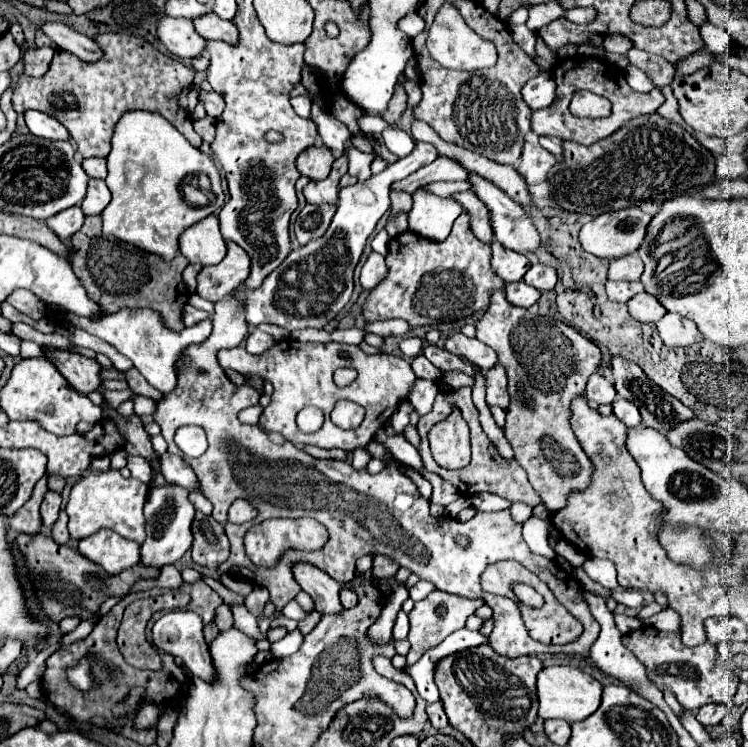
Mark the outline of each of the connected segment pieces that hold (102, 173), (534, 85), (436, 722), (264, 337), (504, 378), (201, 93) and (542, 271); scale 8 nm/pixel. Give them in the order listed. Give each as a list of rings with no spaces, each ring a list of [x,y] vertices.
[[[102,157],[84,159],[84,161],[82,161],[82,167],[84,167],[84,171],[86,171],[90,177],[98,177],[98,179],[104,179],[104,177],[106,177],[106,159],[102,159]]]
[[[540,73],[538,77],[530,79],[524,85],[522,95],[524,95],[524,101],[528,103],[528,107],[532,111],[536,111],[536,109],[548,107],[554,101],[554,91],[556,91],[556,83],[554,83],[552,75],[550,73]]]
[[[436,701],[434,705],[428,705],[428,715],[430,715],[430,723],[434,729],[444,729],[448,725],[448,717],[444,713],[444,707],[440,701]]]
[[[256,328],[248,335],[248,348],[246,350],[253,355],[260,355],[270,349],[276,341],[267,333]]]
[[[494,365],[492,369],[488,369],[484,373],[484,379],[486,379],[486,403],[508,409],[508,405],[510,405],[508,375],[502,369],[502,365]]]
[[[202,87],[198,89],[198,101],[202,101],[204,109],[206,109],[206,115],[208,117],[218,117],[220,111],[222,111],[222,97],[218,97],[218,93],[214,91],[204,91]]]
[[[534,263],[526,275],[524,275],[524,281],[532,287],[536,287],[538,291],[550,291],[554,289],[556,285],[556,273],[554,273],[554,267],[550,265],[544,265],[544,263]]]

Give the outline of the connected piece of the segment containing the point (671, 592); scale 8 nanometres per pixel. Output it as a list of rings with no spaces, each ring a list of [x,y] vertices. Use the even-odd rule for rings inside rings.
[[[584,395],[572,399],[570,411],[572,431],[594,465],[594,485],[582,493],[572,493],[566,509],[552,515],[552,523],[588,557],[614,561],[622,587],[651,593],[664,591],[668,605],[682,617],[682,641],[688,647],[704,643],[704,621],[714,615],[732,615],[728,597],[730,565],[726,565],[732,547],[726,551],[720,549],[720,553],[716,553],[720,557],[714,557],[714,565],[702,571],[672,563],[658,541],[658,533],[664,527],[664,505],[646,491],[638,465],[632,461],[630,453],[626,453],[626,427],[622,421],[614,415],[600,415],[596,409],[590,409]]]

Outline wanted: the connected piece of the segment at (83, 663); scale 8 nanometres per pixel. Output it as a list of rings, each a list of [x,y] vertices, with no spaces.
[[[84,657],[80,659],[80,663],[76,667],[70,667],[66,669],[66,677],[68,677],[68,683],[80,691],[90,691],[94,687],[94,677],[92,677],[92,671],[90,671],[90,661]]]

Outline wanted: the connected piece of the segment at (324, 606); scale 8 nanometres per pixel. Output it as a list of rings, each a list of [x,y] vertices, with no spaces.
[[[294,563],[292,571],[294,571],[294,579],[302,587],[302,591],[306,591],[314,599],[316,611],[320,611],[322,615],[342,611],[342,605],[338,601],[342,583],[338,583],[326,571],[318,569],[316,565],[310,565],[310,563]]]

